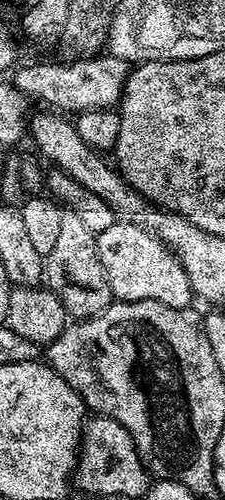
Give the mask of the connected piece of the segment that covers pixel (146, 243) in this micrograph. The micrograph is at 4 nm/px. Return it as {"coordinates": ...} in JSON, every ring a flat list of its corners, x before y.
{"coordinates":[[115,222,96,233,99,258,117,300,154,300,163,306,187,308,194,303,193,287,177,253,139,224]]}

